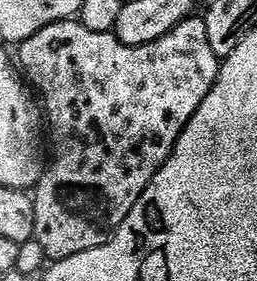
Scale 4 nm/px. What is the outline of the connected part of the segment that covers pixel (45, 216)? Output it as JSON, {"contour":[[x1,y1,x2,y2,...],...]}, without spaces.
{"contour":[[200,16,187,18,166,36,141,46,127,46,116,39,115,33,90,32,79,20,69,20,50,24,46,28,42,28,42,32,34,32,34,36,30,36,30,40,19,43,18,50,20,50,18,66,23,77,30,83,31,89,35,91,38,98,38,93,40,93,42,118,46,123,46,142,47,145,48,142,52,145,52,163,49,166,47,163,46,169,41,173,39,184,34,187,32,199,34,228,36,229,34,242,38,249,44,253,45,259,49,263,61,262,70,256,78,256,78,252,90,252,90,248,98,248,112,239,112,235,116,233,122,220,126,220,126,216,130,216,130,208,134,208,134,204,138,204,142,192,146,192,150,180,154,180,154,176,166,164,178,136,184,131,186,124,194,116,194,112,198,112,202,100,206,100,210,88,216,83,216,74,220,70,221,59,217,58,216,53,210,48,210,40,206,40,206,24,203,17]]}

